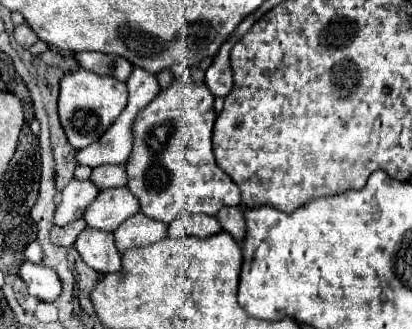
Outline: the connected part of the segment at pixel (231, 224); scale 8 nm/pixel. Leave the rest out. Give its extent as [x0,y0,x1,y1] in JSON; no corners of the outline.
[217,207,245,243]

